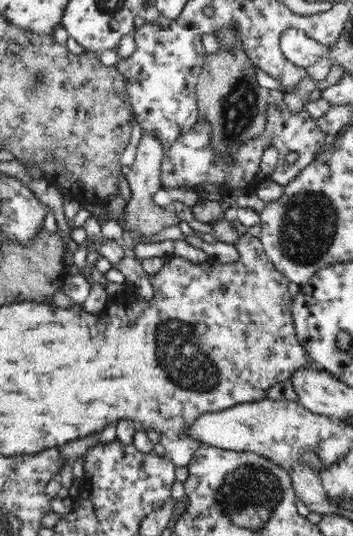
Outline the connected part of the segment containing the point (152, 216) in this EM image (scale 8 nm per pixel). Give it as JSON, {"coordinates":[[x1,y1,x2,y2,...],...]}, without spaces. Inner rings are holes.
{"coordinates":[[144,133,140,137,137,147,136,157,127,174,128,185,130,187,130,198,125,205,125,215,123,225,132,232,132,235,140,235,144,243,152,241,150,235,160,233,164,227,174,227,179,225,180,218,175,210,168,206,160,207,154,203,152,197,162,186,161,161,163,160,163,149,161,141,153,133]]}

